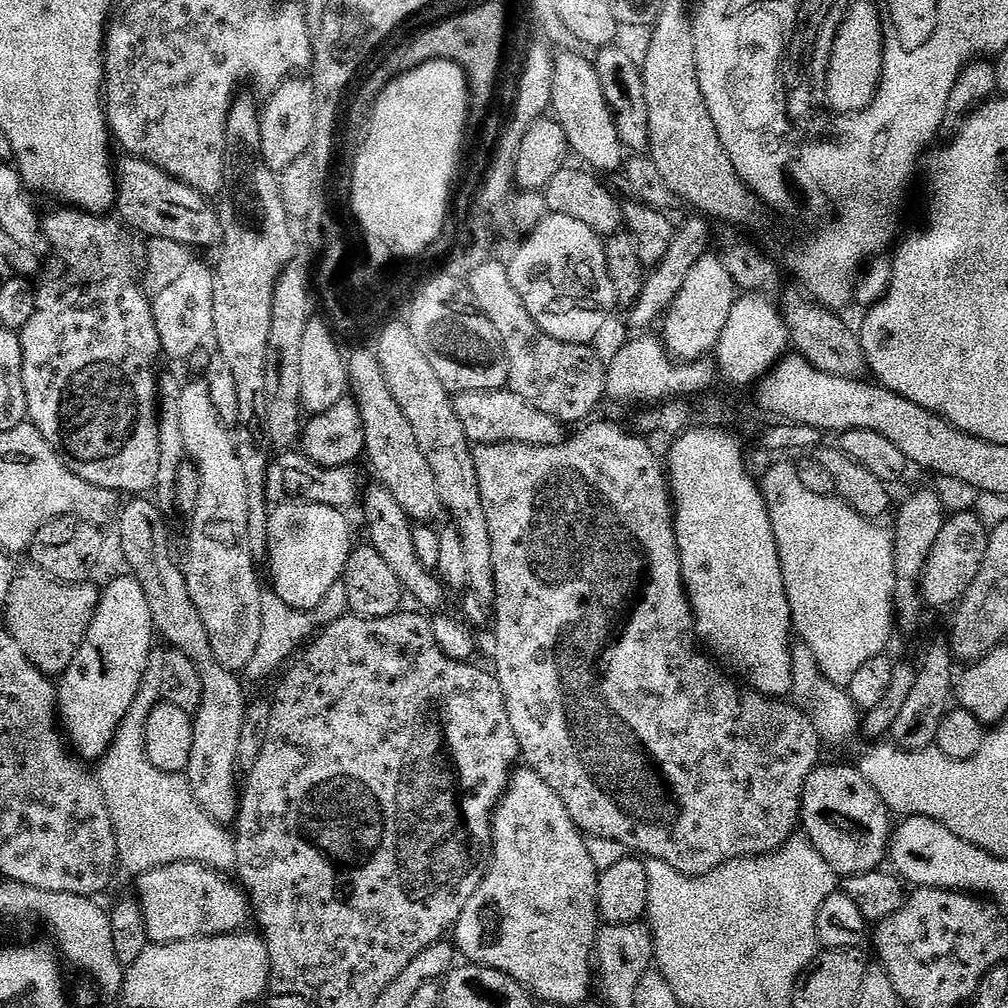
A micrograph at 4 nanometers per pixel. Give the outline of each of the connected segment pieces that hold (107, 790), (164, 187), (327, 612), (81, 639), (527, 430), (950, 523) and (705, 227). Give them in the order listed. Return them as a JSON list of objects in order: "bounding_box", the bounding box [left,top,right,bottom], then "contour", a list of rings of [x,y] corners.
[{"bounding_box":[98,651,236,874],"contour":[[[153,651],[138,694],[130,710],[126,710],[126,718],[122,718],[107,754],[98,761],[102,794],[116,831],[120,855],[118,864],[123,871],[125,868],[133,874],[178,862],[205,864],[217,872],[232,874],[236,871],[235,835],[206,814],[206,810],[194,798],[187,775],[158,770],[158,766],[154,766],[146,754],[146,724],[162,700],[163,661],[164,652]]]},{"bounding_box":[115,155,221,250],"contour":[[[125,155],[124,161],[115,165],[116,174],[116,202],[115,211],[119,219],[123,221],[129,229],[137,233],[145,232],[145,237],[151,238],[170,238],[170,242],[187,244],[193,250],[199,248],[208,248],[212,243],[221,239],[220,234],[220,217],[213,201],[202,195],[198,190],[183,184],[178,178],[166,174],[158,166],[154,166],[145,160],[139,160],[137,156]]]},{"bounding_box":[247,579,349,680],"contour":[[[343,579],[334,582],[321,604],[312,611],[295,609],[272,590],[265,591],[262,595],[262,634],[258,638],[258,647],[254,649],[254,658],[250,658],[248,663],[247,679],[268,680],[272,675],[275,677],[327,624],[333,624],[338,618],[349,615],[349,612]]]},{"bounding_box":[2,566,101,678],"contour":[[[35,566],[21,567],[17,571],[14,582],[10,586],[8,600],[2,606],[6,631],[12,635],[14,642],[22,649],[22,654],[30,661],[38,671],[43,672],[49,678],[59,678],[72,664],[77,663],[80,647],[85,647],[92,631],[92,623],[96,612],[100,608],[101,589],[95,588],[92,582],[82,584],[63,584],[53,576],[48,576]]]},{"bounding_box":[454,390,566,445],"contour":[[[470,390],[455,393],[454,410],[469,440],[473,445],[481,444],[558,444],[565,439],[566,428],[558,418],[530,406],[526,398],[518,398],[510,390],[483,392]]]},{"bounding_box":[922,511,990,609],"contour":[[[975,511],[953,512],[945,519],[942,534],[938,534],[934,550],[930,550],[930,558],[924,571],[922,587],[924,602],[929,609],[948,607],[951,609],[959,605],[964,599],[966,590],[970,590],[970,582],[974,582],[974,578],[978,578],[978,570],[982,570],[982,558],[986,558],[990,528],[976,515]]]},{"bounding_box":[628,214,713,330],"contour":[[[692,214],[692,217],[685,222],[684,225],[677,227],[672,234],[672,241],[668,247],[668,252],[662,258],[662,262],[658,262],[647,273],[644,285],[642,286],[642,294],[638,294],[638,298],[630,306],[632,312],[628,316],[628,320],[634,327],[640,328],[636,330],[648,330],[652,323],[659,321],[664,313],[671,308],[674,298],[678,298],[678,290],[682,290],[682,281],[686,279],[686,273],[694,266],[694,262],[698,262],[709,251],[708,243],[713,243],[713,225],[709,223],[703,215]]]}]

